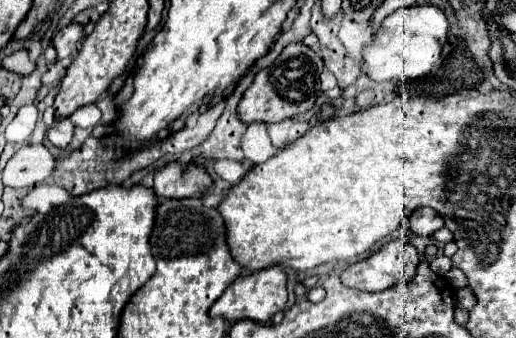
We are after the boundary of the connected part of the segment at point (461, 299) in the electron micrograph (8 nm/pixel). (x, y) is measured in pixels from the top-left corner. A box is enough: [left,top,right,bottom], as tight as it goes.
[456,288,476,310]

